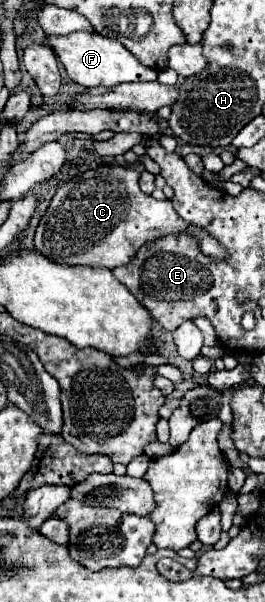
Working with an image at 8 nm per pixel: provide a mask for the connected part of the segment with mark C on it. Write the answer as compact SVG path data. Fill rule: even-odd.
M98 166L96 170L74 176L72 180L74 182L64 182L56 190L46 214L40 218L36 228L38 234L34 234L36 250L54 262L70 266L102 266L114 270L116 266L128 264L146 242L152 242L170 232L186 230L186 222L176 214L170 200L156 200L138 188L138 172L132 168Z

